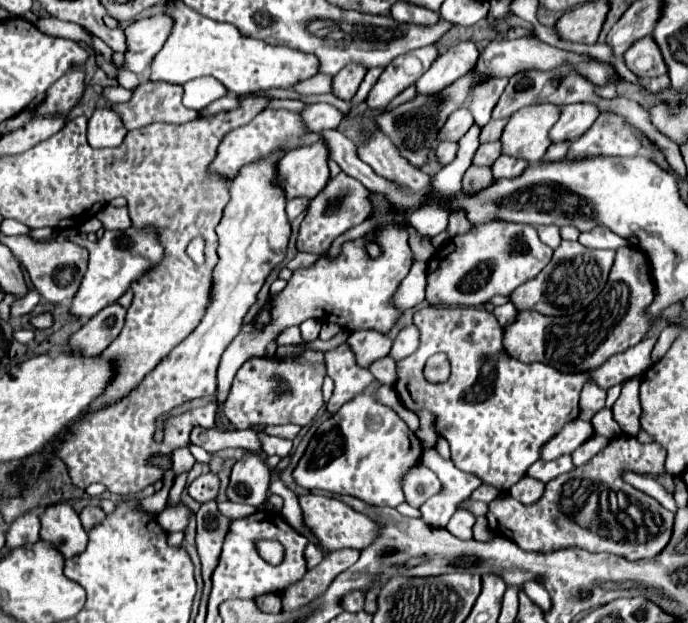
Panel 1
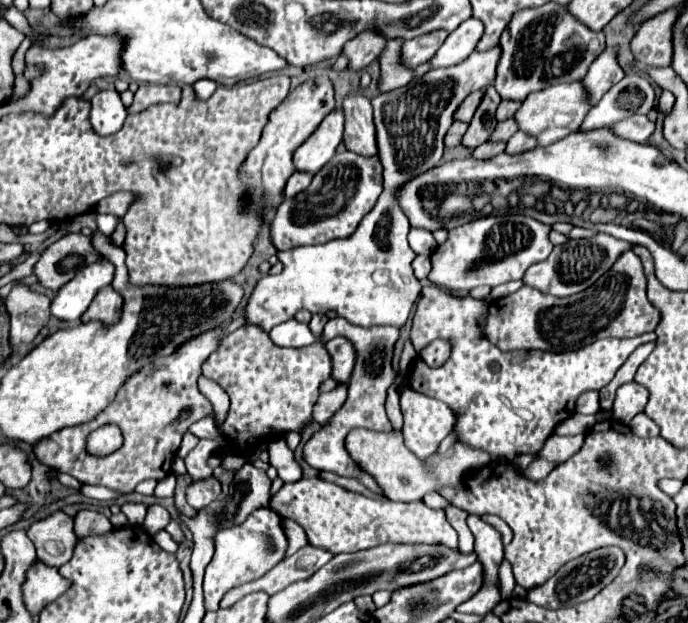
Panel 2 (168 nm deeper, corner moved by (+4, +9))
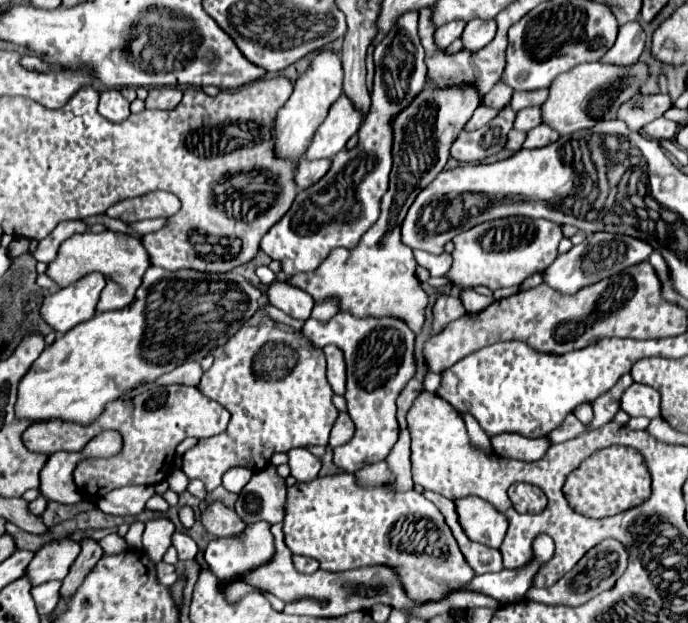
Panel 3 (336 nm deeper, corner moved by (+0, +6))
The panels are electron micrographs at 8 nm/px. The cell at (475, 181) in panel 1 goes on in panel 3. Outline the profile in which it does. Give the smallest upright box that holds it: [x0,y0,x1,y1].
[504,129,526,151]

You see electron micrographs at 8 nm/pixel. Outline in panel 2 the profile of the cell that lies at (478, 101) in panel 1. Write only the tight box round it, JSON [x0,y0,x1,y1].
[462,86,502,150]

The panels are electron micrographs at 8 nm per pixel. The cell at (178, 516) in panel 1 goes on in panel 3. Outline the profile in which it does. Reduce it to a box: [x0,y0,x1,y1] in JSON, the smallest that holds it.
[142,517,174,563]

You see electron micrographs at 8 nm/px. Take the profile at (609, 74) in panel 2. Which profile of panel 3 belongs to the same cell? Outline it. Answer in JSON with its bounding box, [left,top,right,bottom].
[600,21,646,67]

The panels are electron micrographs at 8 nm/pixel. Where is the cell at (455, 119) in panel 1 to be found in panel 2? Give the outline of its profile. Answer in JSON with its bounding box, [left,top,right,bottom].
[456,90,484,122]

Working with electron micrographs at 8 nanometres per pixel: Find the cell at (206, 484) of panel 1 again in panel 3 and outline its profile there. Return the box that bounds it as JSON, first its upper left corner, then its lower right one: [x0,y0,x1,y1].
[200,501,246,537]

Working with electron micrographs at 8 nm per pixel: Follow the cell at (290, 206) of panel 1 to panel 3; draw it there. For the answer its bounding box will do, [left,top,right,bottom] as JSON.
[294,159,330,189]

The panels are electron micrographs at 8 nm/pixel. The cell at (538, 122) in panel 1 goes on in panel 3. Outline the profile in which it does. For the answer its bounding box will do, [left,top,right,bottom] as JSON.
[542,63,648,135]

